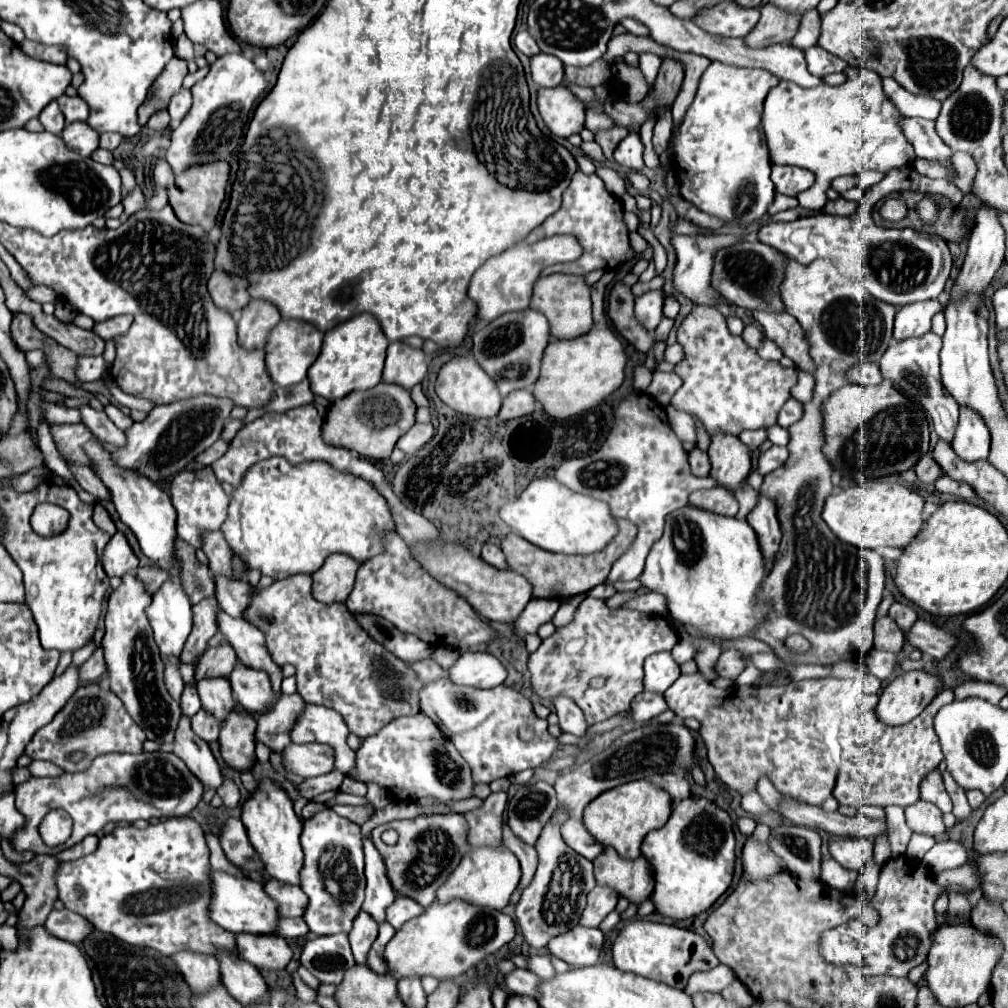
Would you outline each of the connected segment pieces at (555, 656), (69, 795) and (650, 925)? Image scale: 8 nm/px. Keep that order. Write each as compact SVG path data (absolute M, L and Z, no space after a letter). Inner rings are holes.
M587 596L577 608L574 620L541 642L541 646L529 656L531 686L541 698L567 696L583 710L589 726L611 718L617 712L629 710L635 694L643 692L643 660L655 652L671 650L679 642L679 634L669 626L665 616L643 614L639 610L609 608L605 600Z
M143 752L143 754L103 754L103 756L97 756L93 760L93 764L83 770L83 772L75 772L75 774L61 774L57 778L29 778L27 782L23 784L17 784L15 786L15 804L17 804L17 810L25 816L27 824L23 828L23 832L19 832L11 846L19 852L25 852L25 850L31 850L35 854L57 854L65 848L71 848L75 846L77 842L81 842L85 836L89 834L97 834L99 830L103 830L105 824L109 822L133 822L133 820L149 820L153 816L157 818L173 818L173 816L187 816L199 802L199 798L203 796L203 784L201 780L189 772L189 768L185 766L185 762L181 758L177 758L173 752ZM55 808L61 808L65 812L69 812L69 816L73 816L73 834L69 838L69 842L61 844L61 846L55 846L55 848L49 848L41 836L39 836L39 822L43 820L43 816L49 812L49 810L55 810Z
M641 918L631 920L621 928L617 940L613 942L611 952L613 952L613 962L619 970L663 982L679 990L687 986L687 980L693 972L705 972L719 964L711 946L699 934Z

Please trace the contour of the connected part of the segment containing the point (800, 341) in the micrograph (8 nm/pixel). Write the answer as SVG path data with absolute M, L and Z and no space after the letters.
M753 312L753 318L763 326L767 338L777 342L783 348L783 354L789 356L797 368L813 374L815 364L811 364L807 336L803 336L803 328L799 322L787 312Z

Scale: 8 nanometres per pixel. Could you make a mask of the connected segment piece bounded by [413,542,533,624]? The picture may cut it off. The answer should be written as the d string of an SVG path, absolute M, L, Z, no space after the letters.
M443 542L431 548L419 546L413 550L413 556L433 578L437 578L447 588L453 588L455 592L459 592L487 620L513 624L519 618L519 612L523 612L523 608L533 600L531 596L533 588L521 574L511 570L509 572L497 570L487 562L483 562L481 558L475 558L467 548L459 544Z

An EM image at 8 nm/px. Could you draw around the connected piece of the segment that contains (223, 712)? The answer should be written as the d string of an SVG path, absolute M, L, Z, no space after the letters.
M215 678L215 680L199 680L197 682L197 694L201 698L201 704L207 712L211 712L219 722L227 718L231 712L235 700L231 694L231 686L227 678Z

